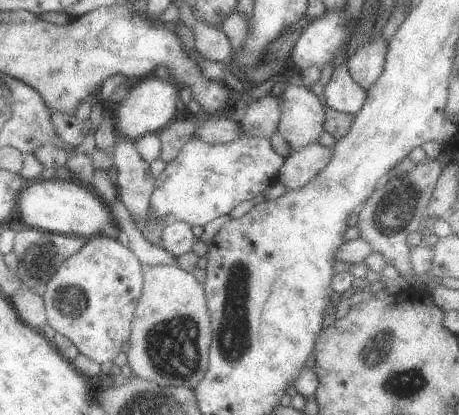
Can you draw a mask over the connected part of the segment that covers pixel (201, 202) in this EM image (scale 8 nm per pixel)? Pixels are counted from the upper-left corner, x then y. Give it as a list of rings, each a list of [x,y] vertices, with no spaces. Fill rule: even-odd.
[[[191,136],[184,143],[183,150],[155,178],[150,196],[152,214],[164,226],[185,222],[193,229],[202,228],[214,218],[229,214],[241,202],[270,191],[284,160],[285,157],[272,150],[268,138],[243,136],[226,143],[210,144],[198,136]]]

